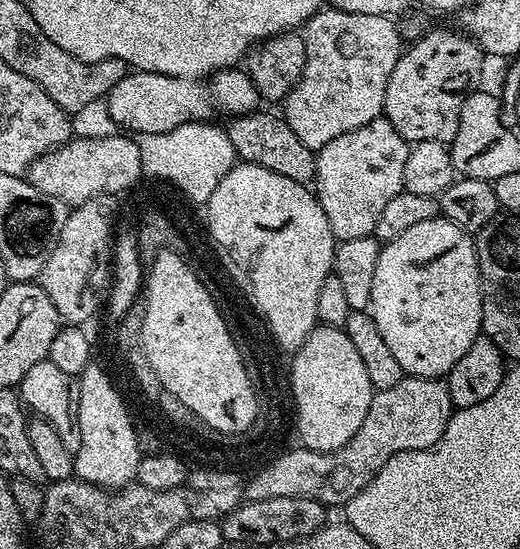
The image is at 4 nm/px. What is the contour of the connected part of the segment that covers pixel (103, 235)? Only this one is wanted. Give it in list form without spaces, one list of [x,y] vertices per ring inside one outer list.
[[[95,196],[75,205],[62,226],[62,234],[42,266],[38,283],[54,302],[60,316],[69,325],[80,326],[96,311],[101,311],[110,287],[110,265],[113,255],[113,237],[117,228],[116,196]]]

